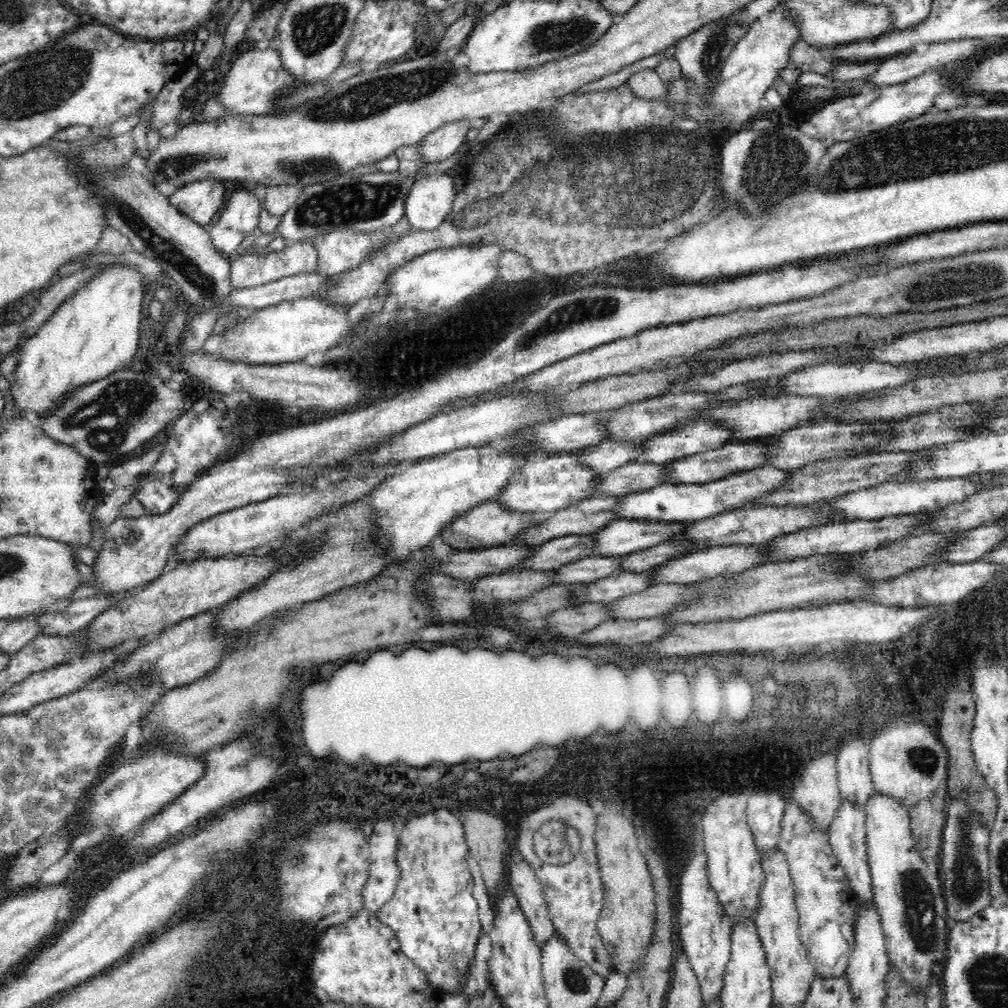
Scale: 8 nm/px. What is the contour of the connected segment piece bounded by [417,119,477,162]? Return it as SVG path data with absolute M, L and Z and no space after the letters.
M465 119L441 126L417 146L418 155L425 162L440 162L450 158L462 144L467 142L466 134L472 126L477 126L476 120Z

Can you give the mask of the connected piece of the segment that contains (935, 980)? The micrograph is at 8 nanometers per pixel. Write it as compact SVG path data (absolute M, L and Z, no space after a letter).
M874 789L863 806L863 811L865 812L866 844L873 886L873 902L882 921L890 964L904 975L908 985L918 989L918 993L924 991L924 995L930 996L941 988L944 982L944 960L949 937L949 928L946 926L947 906L941 889L941 879L938 880L932 874L930 867L922 859L916 839L912 837L910 813L900 801Z

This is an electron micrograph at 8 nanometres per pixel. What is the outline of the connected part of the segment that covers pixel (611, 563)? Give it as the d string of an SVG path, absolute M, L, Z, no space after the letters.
M592 557L574 560L554 570L554 584L590 584L594 580L602 580L608 576L624 573L620 569L621 557Z

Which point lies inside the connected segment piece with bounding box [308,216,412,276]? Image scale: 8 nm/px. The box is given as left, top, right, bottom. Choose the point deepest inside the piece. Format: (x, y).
(338, 251)

